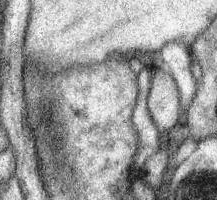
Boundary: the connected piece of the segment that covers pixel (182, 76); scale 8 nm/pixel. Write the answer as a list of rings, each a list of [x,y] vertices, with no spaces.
[[[181,43],[165,44],[155,55],[156,62],[164,66],[175,82],[179,94],[179,107],[182,119],[185,110],[195,96],[195,78],[189,70],[191,65],[190,48]]]

